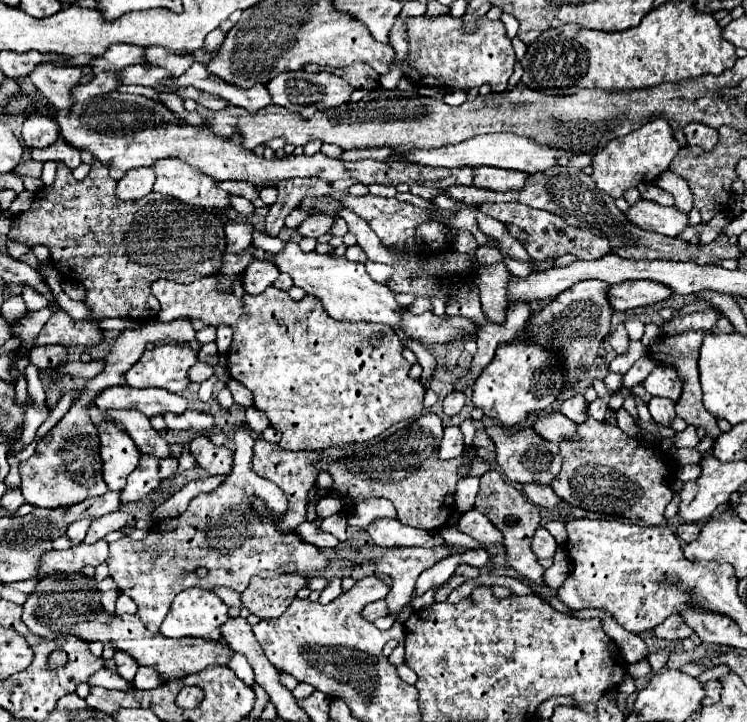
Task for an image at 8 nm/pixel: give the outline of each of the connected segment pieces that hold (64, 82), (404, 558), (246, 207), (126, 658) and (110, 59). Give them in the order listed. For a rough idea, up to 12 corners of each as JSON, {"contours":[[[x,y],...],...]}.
{"contours":[[[42,63],[30,79],[48,105],[72,105],[80,67]],[[398,547],[376,561],[392,577],[386,597],[398,619],[418,575],[448,555],[448,547]],[[230,195],[230,205],[242,215],[254,213],[248,199]],[[128,653],[114,655],[116,671],[132,681],[138,669]],[[112,45],[92,61],[94,73],[142,63],[146,49]]]}

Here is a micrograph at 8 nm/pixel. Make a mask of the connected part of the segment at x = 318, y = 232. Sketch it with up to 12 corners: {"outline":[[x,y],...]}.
{"outline":[[326,213],[310,215],[300,227],[304,237],[322,237],[336,217]]}

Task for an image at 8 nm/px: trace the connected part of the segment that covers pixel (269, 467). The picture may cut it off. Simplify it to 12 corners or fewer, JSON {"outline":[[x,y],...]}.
{"outline":[[254,443],[252,469],[288,499],[278,529],[306,521],[308,495],[320,473],[316,451],[288,453]]}

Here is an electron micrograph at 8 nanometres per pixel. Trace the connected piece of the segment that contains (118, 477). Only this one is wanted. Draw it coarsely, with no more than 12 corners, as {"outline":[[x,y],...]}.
{"outline":[[114,423],[98,425],[104,481],[122,491],[140,453]]}

